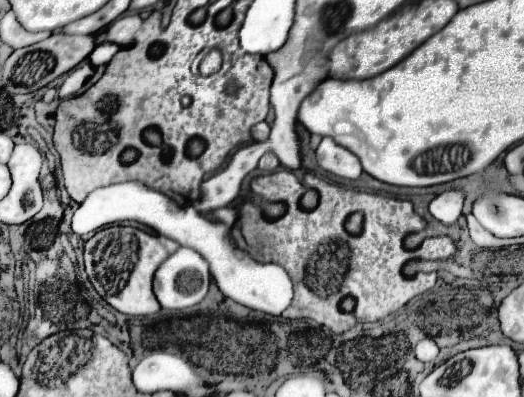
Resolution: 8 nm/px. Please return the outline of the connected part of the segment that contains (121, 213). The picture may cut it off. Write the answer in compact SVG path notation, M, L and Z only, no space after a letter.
M121 182L121 184L97 188L87 196L87 200L73 214L71 228L75 234L85 236L115 222L139 222L153 228L161 236L181 242L181 246L195 248L211 264L211 276L219 286L219 290L227 298L251 310L259 310L271 316L281 316L281 312L293 300L293 282L289 274L283 272L281 266L259 264L249 256L249 252L239 250L235 246L231 238L231 230L223 222L213 222L205 216L200 216L193 206L189 204L180 206L163 192L151 190L141 182Z

